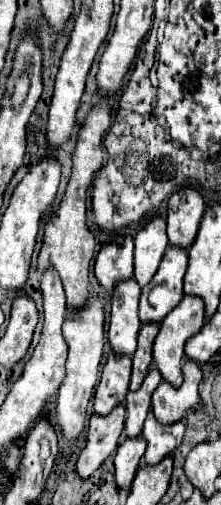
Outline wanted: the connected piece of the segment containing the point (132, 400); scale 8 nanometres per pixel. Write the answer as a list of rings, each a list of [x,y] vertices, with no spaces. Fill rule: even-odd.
[[[152,366],[148,376],[144,378],[144,384],[140,386],[140,390],[136,392],[128,392],[126,396],[126,436],[128,438],[138,438],[142,434],[142,426],[144,420],[150,412],[152,406],[152,392],[158,388],[158,384],[162,382],[160,372],[156,372],[156,368]]]

